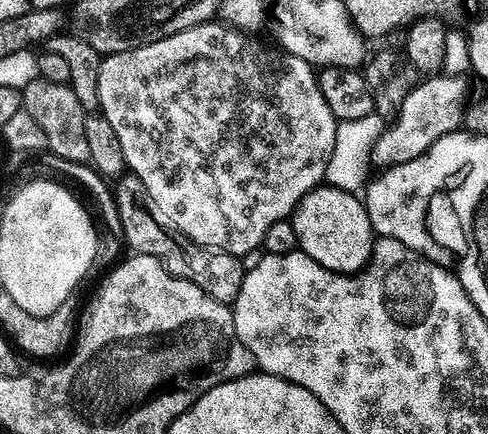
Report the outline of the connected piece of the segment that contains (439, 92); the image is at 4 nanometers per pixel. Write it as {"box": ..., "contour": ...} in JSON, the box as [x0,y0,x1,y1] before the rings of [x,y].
{"box":[371,73,469,165],"contour":[[[437,73],[432,77],[422,78],[417,87],[411,89],[407,101],[403,101],[401,112],[391,125],[392,129],[394,127],[399,133],[408,127],[411,130],[410,139],[405,135],[397,139],[397,135],[392,129],[386,129],[372,147],[371,155],[373,159],[377,158],[381,165],[385,165],[402,153],[410,153],[411,157],[423,155],[427,149],[431,149],[431,145],[435,141],[439,141],[439,137],[450,135],[452,131],[458,130],[462,126],[467,106],[465,94],[468,93],[469,87],[459,76],[445,74]]]}

